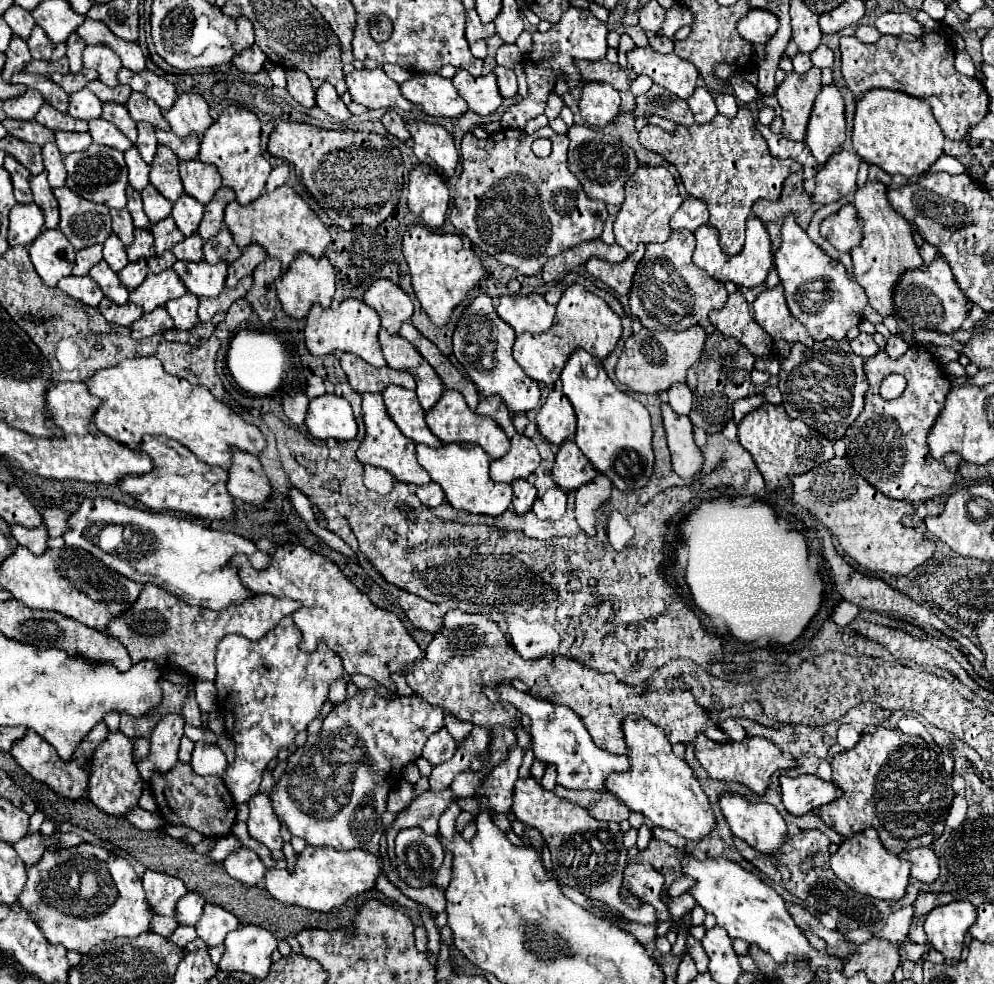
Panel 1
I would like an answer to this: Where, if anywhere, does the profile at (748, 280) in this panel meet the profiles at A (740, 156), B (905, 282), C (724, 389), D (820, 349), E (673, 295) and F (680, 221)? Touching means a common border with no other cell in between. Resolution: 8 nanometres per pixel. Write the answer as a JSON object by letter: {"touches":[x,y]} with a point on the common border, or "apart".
{"A":{"touches":[719,241]},"B":"apart","C":"apart","D":"apart","E":{"touches":[700,267]},"F":{"touches":[699,227]}}

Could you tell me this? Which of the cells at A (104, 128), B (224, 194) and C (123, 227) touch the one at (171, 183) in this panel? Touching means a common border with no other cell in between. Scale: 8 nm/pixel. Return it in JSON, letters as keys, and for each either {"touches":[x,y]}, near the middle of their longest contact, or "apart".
{"A":"apart","B":"apart","C":"apart"}

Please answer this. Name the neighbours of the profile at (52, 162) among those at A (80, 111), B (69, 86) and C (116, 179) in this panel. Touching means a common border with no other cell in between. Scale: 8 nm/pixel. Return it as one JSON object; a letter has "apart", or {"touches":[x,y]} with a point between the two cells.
{"A":"apart","B":"apart","C":{"touches":[65,170]}}

